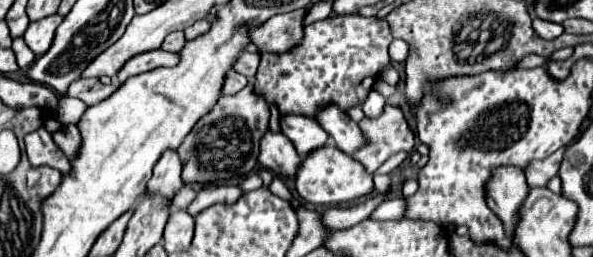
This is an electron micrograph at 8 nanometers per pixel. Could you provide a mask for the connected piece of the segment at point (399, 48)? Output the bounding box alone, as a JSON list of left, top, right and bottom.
[390,39,408,63]

